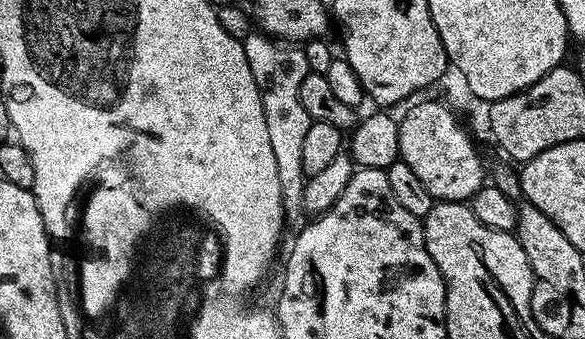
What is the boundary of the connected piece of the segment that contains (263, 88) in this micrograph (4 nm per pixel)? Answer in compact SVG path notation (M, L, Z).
M251 32L243 40L244 53L250 65L250 72L259 87L262 108L269 131L270 146L273 147L274 160L277 163L279 190L282 192L284 230L281 233L279 251L287 254L293 249L298 234L305 228L308 215L304 210L304 181L302 170L303 139L312 125L312 119L302 107L298 98L302 79L310 72L303 49L298 46L283 46L275 39L260 32Z

